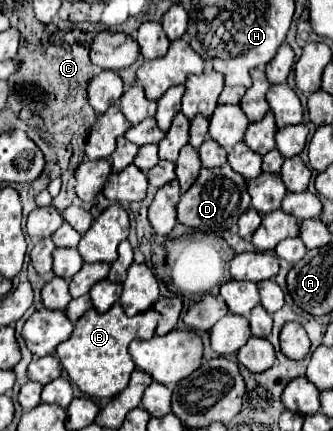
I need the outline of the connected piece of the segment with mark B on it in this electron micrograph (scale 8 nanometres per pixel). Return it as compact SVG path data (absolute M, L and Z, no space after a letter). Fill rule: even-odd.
M116 302L108 312L100 314L94 308L90 308L74 326L74 332L68 340L64 340L58 348L56 354L60 358L62 368L68 372L72 382L88 396L92 398L112 398L120 394L132 370L136 368L130 354L128 354L128 344L132 340L148 340L154 336L158 324L158 312L154 308L140 312L136 316L126 316L120 302ZM146 336L146 338L140 338Z

